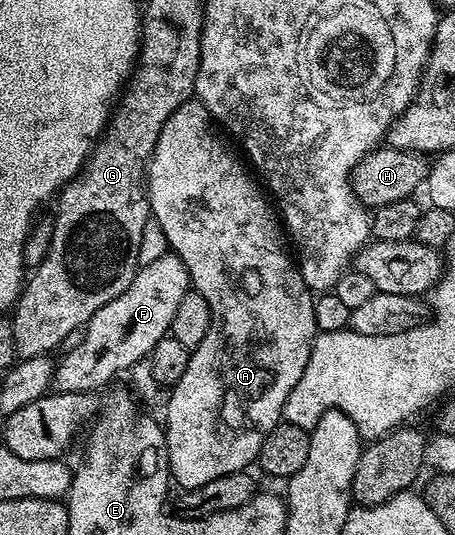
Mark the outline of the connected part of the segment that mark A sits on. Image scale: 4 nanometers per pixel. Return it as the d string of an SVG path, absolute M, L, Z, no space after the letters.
M190 99L183 102L171 115L171 119L167 119L167 123L163 123L163 131L159 131L159 143L155 143L153 158L149 160L149 176L147 178L149 212L152 220L156 221L158 227L163 231L166 246L176 253L177 258L187 267L192 288L199 295L203 295L203 299L207 299L211 311L211 323L207 335L203 339L203 343L199 343L196 349L190 352L187 371L183 371L183 379L179 379L179 383L175 383L168 390L169 406L165 409L165 417L163 416L164 452L169 453L169 469L173 472L174 479L181 484L182 490L203 487L203 483L211 483L211 479L219 479L223 475L248 470L249 464L252 466L256 462L257 452L263 447L263 439L267 439L267 435L274 427L282 424L287 395L291 395L295 383L299 383L299 375L303 375L303 367L307 367L313 340L318 335L315 311L313 310L314 294L306 287L305 280L301 277L300 268L295 264L290 250L288 253L284 243L281 242L283 225L274 206L271 204L270 198L263 192L262 186L255 180L254 174L247 168L246 162L240 156L237 158L225 146L224 139L216 131L218 132L209 112L205 110L200 101Z

